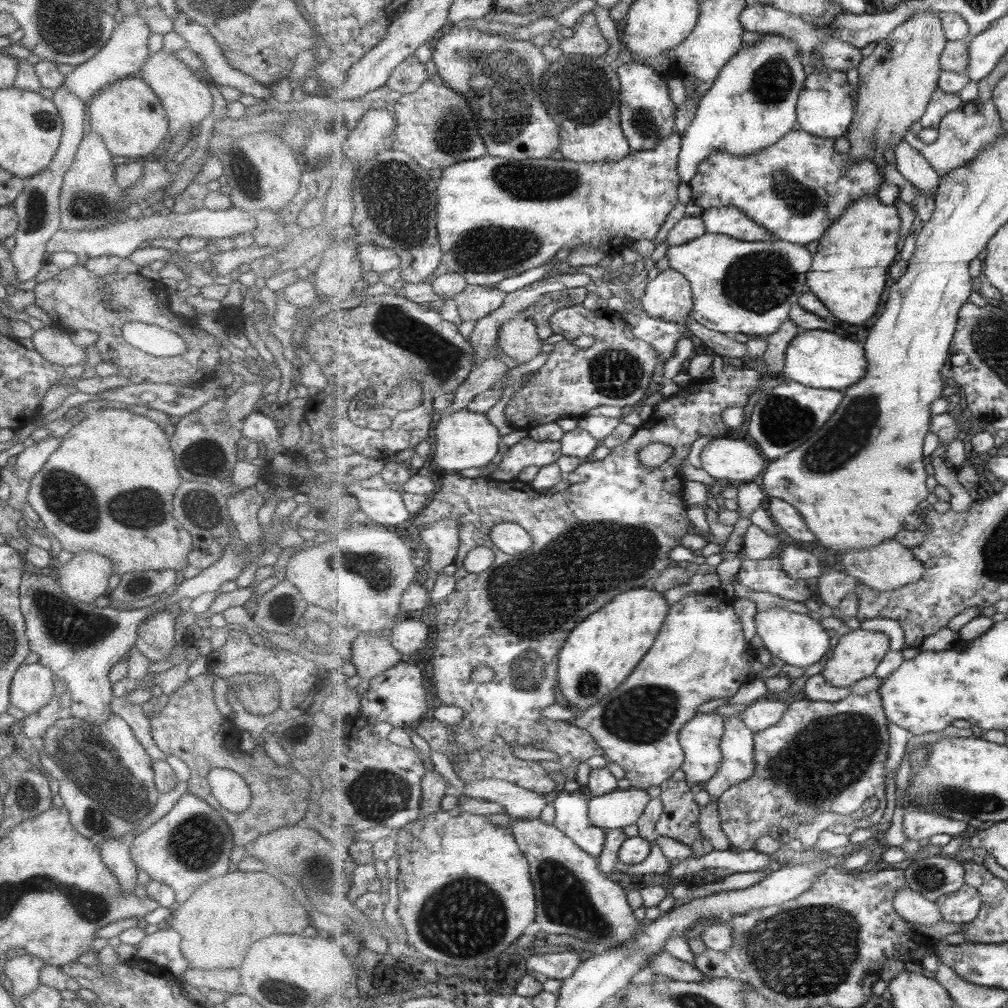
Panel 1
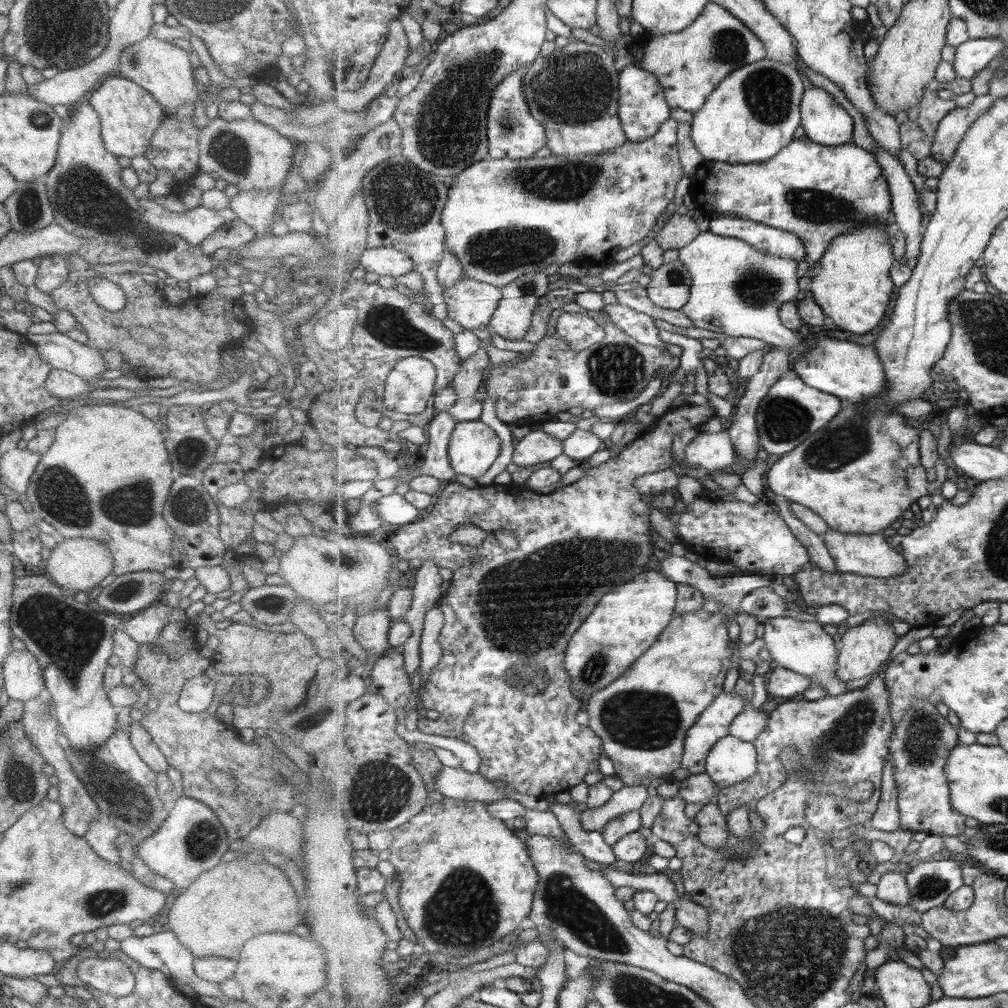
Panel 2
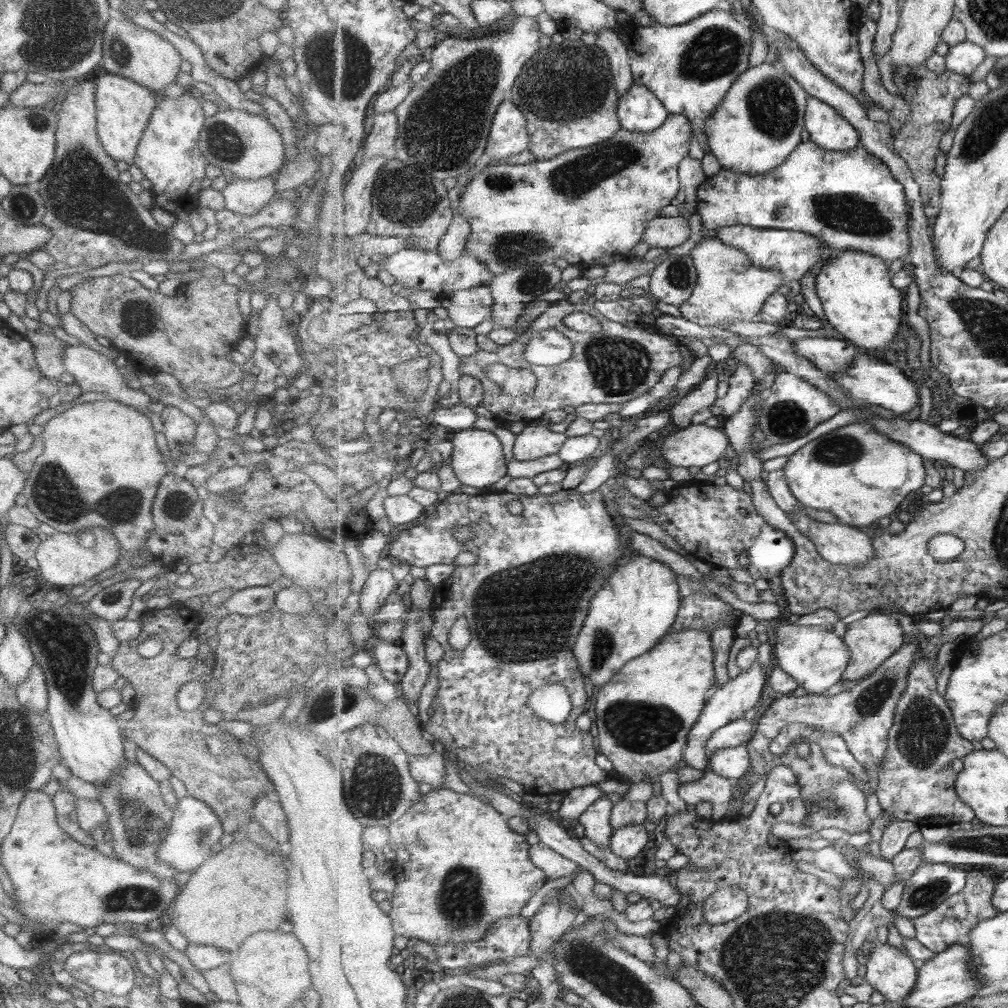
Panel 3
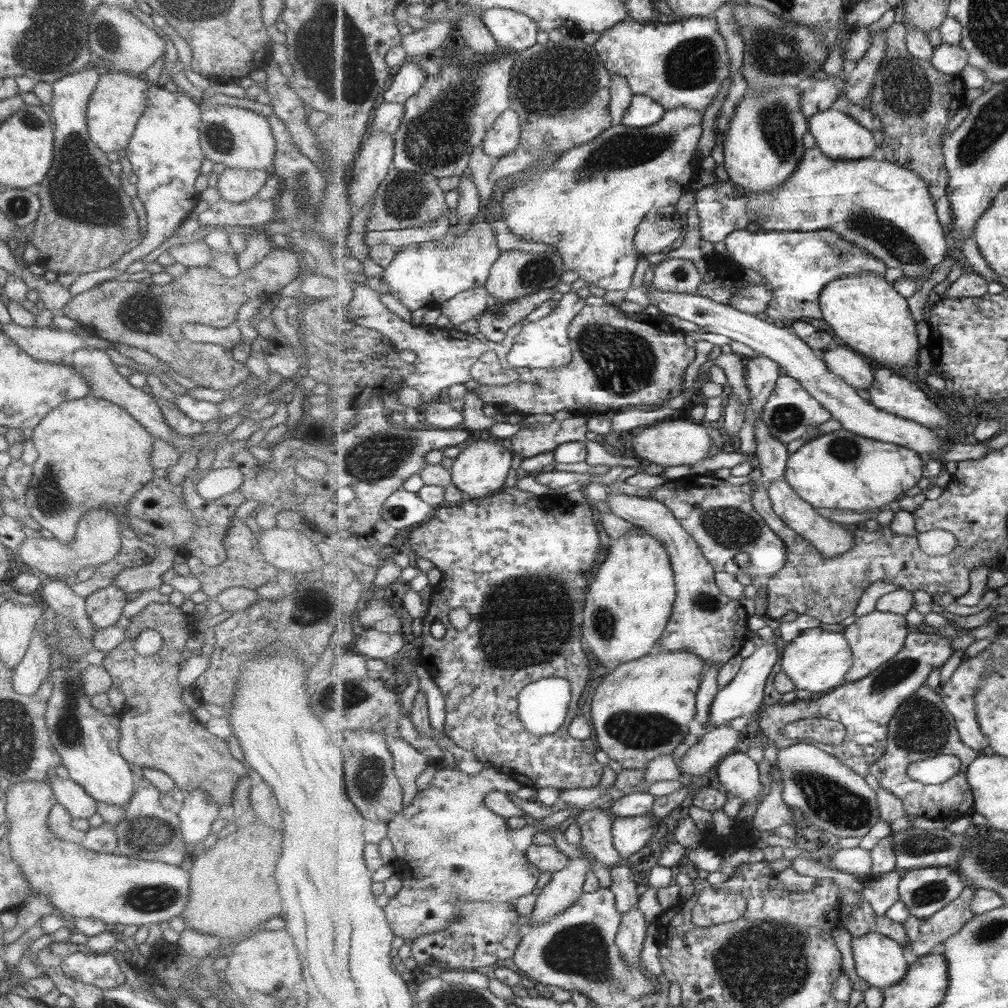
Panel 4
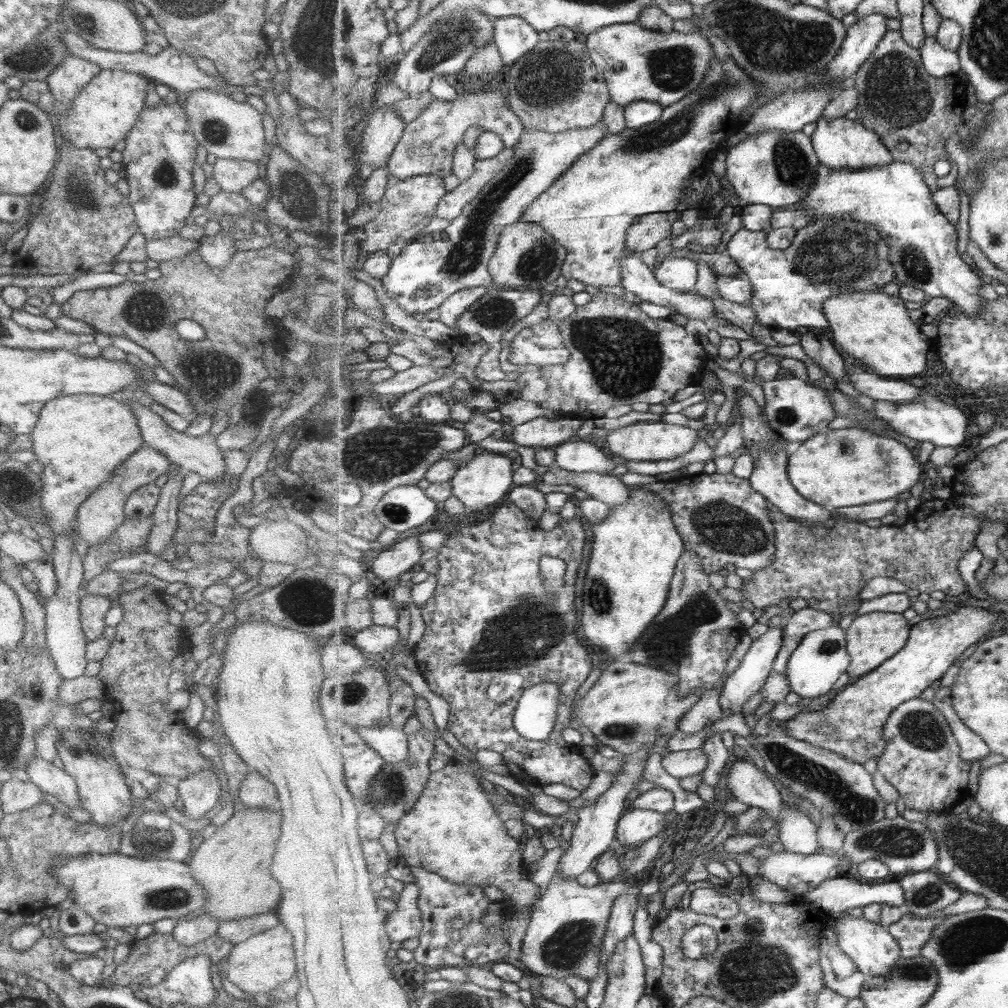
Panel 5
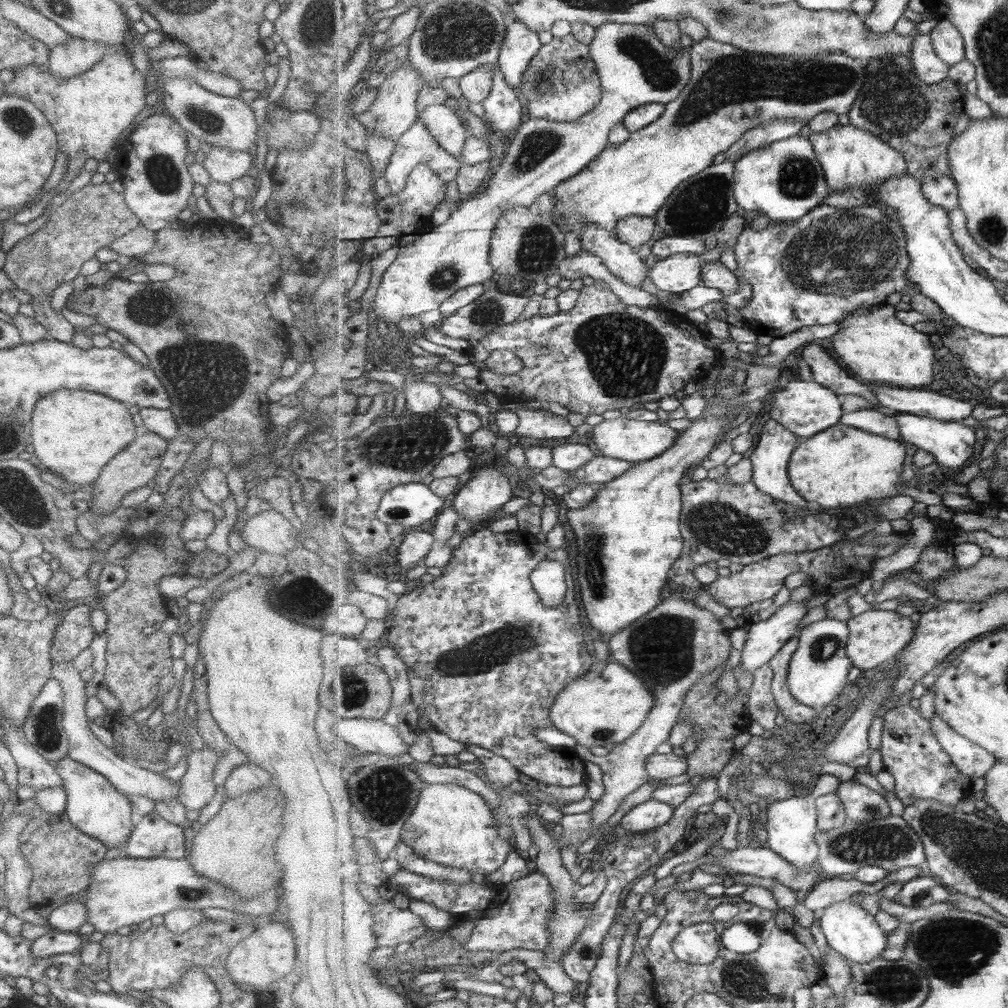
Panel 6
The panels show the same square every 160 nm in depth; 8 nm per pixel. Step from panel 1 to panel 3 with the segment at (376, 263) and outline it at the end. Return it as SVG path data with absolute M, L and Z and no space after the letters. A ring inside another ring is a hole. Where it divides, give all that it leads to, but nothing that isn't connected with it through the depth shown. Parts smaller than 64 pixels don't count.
M403 249L386 256L382 265L383 270L394 276L395 282L411 288L433 291L436 294L445 292L447 295L451 295L455 291L489 285L495 277L487 266L479 262L479 259L468 250L464 250L457 260L447 262L443 260L438 250Z

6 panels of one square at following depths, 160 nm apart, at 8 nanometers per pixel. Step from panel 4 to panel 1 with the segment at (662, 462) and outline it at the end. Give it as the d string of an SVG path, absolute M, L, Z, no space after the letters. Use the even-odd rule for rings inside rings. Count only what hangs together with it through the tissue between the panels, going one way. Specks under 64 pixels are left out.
M738 435L713 438L700 454L702 469L715 479L737 481L739 484L759 481L771 460Z

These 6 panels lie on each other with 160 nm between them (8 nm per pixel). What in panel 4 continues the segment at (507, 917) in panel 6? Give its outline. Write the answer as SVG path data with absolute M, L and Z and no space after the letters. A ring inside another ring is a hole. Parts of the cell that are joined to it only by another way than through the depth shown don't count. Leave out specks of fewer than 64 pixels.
M442 762L435 763L433 769L435 775L433 776L433 780L430 784L426 788L418 791L412 802L404 807L404 809L390 821L388 828L388 840L393 844L396 858L403 860L407 866L410 866L410 868L403 868L403 870L401 870L401 872L403 872L401 876L405 876L405 874L409 874L409 876L404 878L401 890L399 890L399 892L392 897L390 902L384 908L386 910L387 919L389 919L391 927L394 930L395 936L401 937L402 939L415 940L421 936L433 935L433 933L441 933L441 931L445 931L445 929L447 929L449 925L455 921L455 918L459 917L457 907L453 906L455 903L459 903L459 901L461 901L461 903L495 902L509 903L513 905L517 898L532 894L533 890L537 888L537 882L539 882L539 878L541 878L542 873L542 870L539 870L539 867L535 866L526 855L531 846L535 844L535 834L537 834L537 831L541 831L548 826L562 828L569 821L574 820L575 817L585 809L585 807L567 807L566 809L558 810L552 815L541 819L541 821L536 822L536 824L528 824L520 829L512 829L509 826L508 819L506 819L503 815L497 814L494 810L489 810L489 808L485 806L485 794L488 792L514 792L518 788L521 788L521 784L514 778L511 778L511 775L503 774L499 769L491 766L488 769L483 769L477 775L469 775L465 772L459 771L457 766L456 769L451 769L446 763Z

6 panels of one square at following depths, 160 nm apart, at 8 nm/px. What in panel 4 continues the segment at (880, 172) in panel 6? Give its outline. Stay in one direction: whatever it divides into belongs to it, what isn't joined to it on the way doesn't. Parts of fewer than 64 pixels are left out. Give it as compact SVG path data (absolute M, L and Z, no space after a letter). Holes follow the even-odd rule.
M839 106L808 118L816 146L835 159L871 158L879 147L875 135Z

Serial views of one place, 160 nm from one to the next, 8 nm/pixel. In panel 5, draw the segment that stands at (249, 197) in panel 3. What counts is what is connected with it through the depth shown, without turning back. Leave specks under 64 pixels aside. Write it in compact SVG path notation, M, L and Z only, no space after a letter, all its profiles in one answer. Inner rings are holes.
M217 158L212 167L211 178L223 192L239 193L251 181L259 179L259 168L255 162Z

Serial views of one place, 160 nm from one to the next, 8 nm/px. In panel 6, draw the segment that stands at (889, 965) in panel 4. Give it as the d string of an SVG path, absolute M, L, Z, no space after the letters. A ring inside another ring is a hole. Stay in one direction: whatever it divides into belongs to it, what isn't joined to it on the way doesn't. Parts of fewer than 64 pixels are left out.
M849 899L823 910L819 924L826 935L829 946L853 963L871 963L877 958L882 958L883 953L887 951L889 935L878 924L875 915L869 914L867 910L863 909L863 906Z

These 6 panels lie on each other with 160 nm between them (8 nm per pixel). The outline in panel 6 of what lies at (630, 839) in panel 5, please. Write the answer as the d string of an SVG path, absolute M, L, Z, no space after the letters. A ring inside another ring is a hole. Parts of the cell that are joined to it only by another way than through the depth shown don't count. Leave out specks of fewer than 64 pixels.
M653 798L634 806L621 819L620 826L627 833L653 830L672 819L675 808Z

